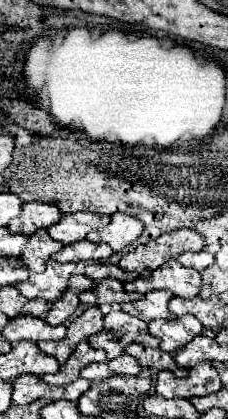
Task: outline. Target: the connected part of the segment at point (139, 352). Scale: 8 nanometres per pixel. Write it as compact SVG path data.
M129 344L125 348L125 352L129 356L133 356L141 368L155 368L155 370L171 370L175 376L179 378L185 378L189 370L185 368L177 368L175 360L171 354L167 352L161 352L159 348L145 348L141 344Z

